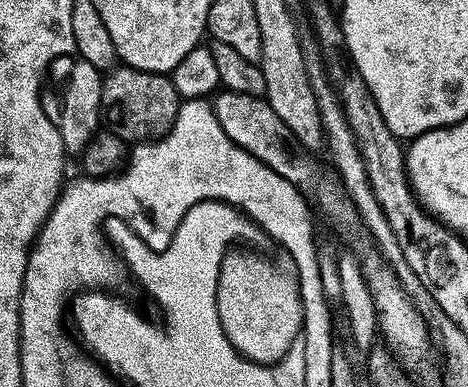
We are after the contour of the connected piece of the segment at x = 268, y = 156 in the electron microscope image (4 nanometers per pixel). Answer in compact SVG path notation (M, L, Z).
M221 90L214 95L211 103L223 132L241 149L247 150L269 169L275 170L275 174L287 178L287 182L295 185L302 196L311 200L313 198L318 210L325 215L326 222L339 235L346 236L349 240L366 235L365 225L361 223L361 216L357 213L355 202L351 202L347 190L336 175L328 171L320 172L318 164L309 157L312 155L305 152L299 152L297 155L291 152L287 144L289 135L285 123L271 108L268 100L264 97L245 95L242 92Z

